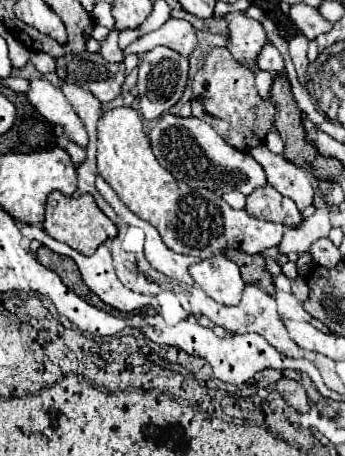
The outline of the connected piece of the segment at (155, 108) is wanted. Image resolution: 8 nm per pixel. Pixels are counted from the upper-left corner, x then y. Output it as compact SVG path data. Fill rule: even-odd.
M156 46L154 50L146 52L138 68L138 84L136 84L142 116L146 120L160 118L168 108L172 108L180 100L186 80L188 80L188 58L166 46Z

